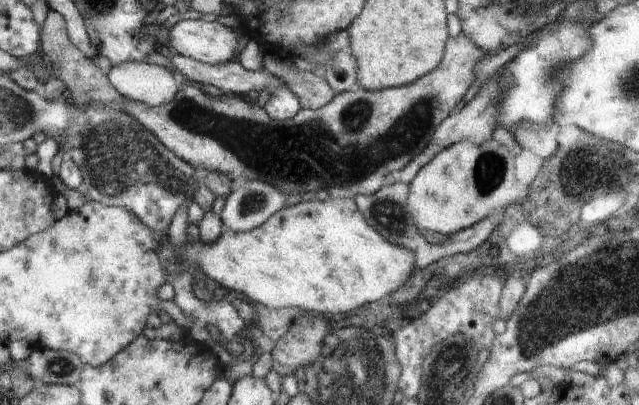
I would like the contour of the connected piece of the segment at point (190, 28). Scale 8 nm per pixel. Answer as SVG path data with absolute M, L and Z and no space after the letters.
M185 19L169 30L173 50L199 62L222 63L235 60L238 52L238 35L219 21Z

